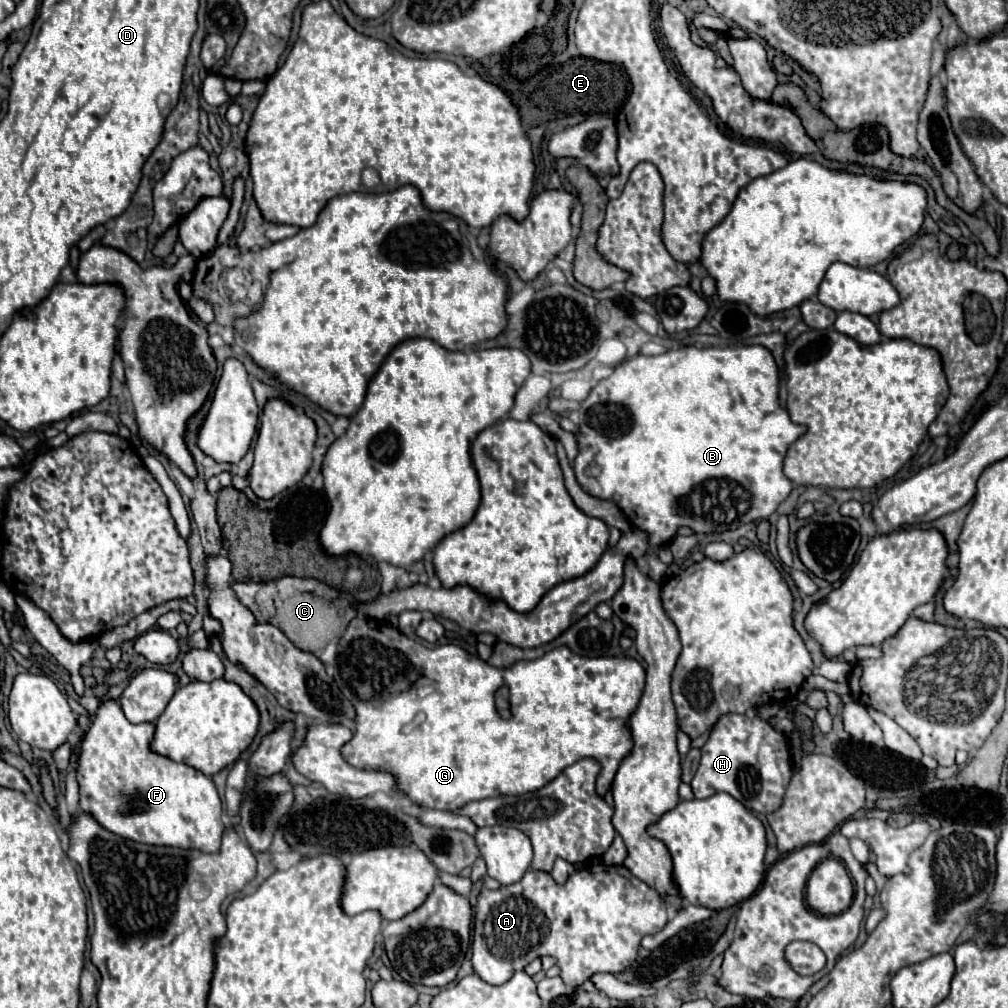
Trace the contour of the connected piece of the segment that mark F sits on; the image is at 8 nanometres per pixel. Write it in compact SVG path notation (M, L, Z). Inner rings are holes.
M116 699L102 701L96 709L96 715L82 737L80 753L76 761L76 779L80 785L80 809L88 813L100 827L110 833L132 839L146 845L170 845L180 849L200 849L200 851L218 851L224 831L222 823L222 801L218 797L212 777L202 771L176 763L164 755L158 755L150 749L154 739L154 723L130 723L124 717L124 711Z

